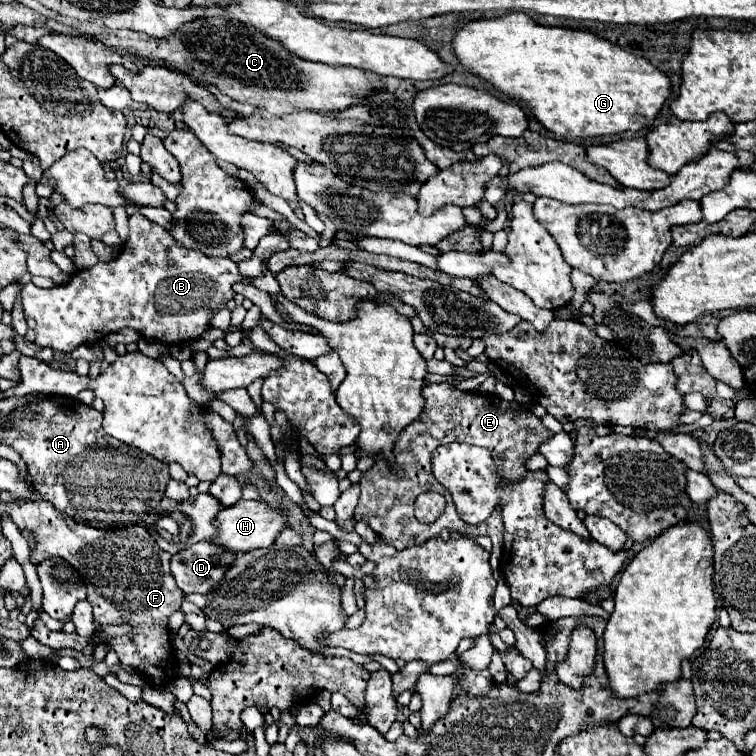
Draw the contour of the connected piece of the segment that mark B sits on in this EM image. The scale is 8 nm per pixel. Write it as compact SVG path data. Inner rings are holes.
M136 211L130 217L130 239L124 249L106 263L96 263L90 269L76 271L66 285L54 285L50 289L26 283L22 287L22 311L24 317L36 317L36 343L62 353L72 353L78 345L92 345L102 341L108 333L130 327L148 341L160 341L164 345L190 343L210 327L210 317L216 309L224 307L234 297L232 285L242 281L238 267L228 257L208 257L194 249L184 249L168 229L146 219Z

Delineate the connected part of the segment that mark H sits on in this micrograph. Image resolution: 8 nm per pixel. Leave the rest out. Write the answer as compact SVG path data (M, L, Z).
M240 499L236 505L232 505L232 509L222 509L216 517L216 525L218 525L218 537L214 539L214 543L234 549L234 551L252 551L252 549L260 549L260 547L270 547L274 545L276 537L280 535L280 531L288 529L288 521L282 509L272 507L266 501L244 501Z

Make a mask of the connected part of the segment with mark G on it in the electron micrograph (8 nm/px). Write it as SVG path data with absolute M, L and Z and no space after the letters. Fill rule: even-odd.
M526 13L468 21L454 33L452 51L464 69L490 83L502 93L502 97L514 99L514 103L530 109L540 125L560 137L598 137L650 127L672 91L668 77L646 59L636 57L588 31L538 25Z

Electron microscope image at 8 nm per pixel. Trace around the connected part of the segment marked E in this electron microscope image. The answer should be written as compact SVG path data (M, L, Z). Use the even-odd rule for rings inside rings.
M428 383L422 389L422 395L426 399L426 407L414 423L410 423L394 445L394 457L396 463L388 467L382 457L376 457L376 463L362 475L362 491L360 491L360 503L356 507L356 521L364 521L374 529L378 537L384 537L384 541L396 549L406 549L412 545L424 545L428 539L438 537L442 531L448 533L460 533L466 537L490 537L492 550L490 553L490 565L495 571L499 568L502 557L502 545L504 545L504 523L502 522L502 508L497 506L492 515L480 523L480 525L468 525L460 519L456 513L456 505L452 505L452 497L448 497L448 489L444 489L434 477L432 477L432 453L436 447L454 443L456 439L464 439L468 445L480 445L486 447L492 453L492 459L496 463L498 473L506 481L520 481L526 469L526 461L536 453L538 445L548 441L554 433L548 431L542 425L542 419L538 419L526 405L520 405L516 401L504 401L490 393L478 393L478 391L460 391L452 387L450 383ZM424 491L440 491L446 497L446 511L436 519L436 523L424 525L414 517L414 499Z

